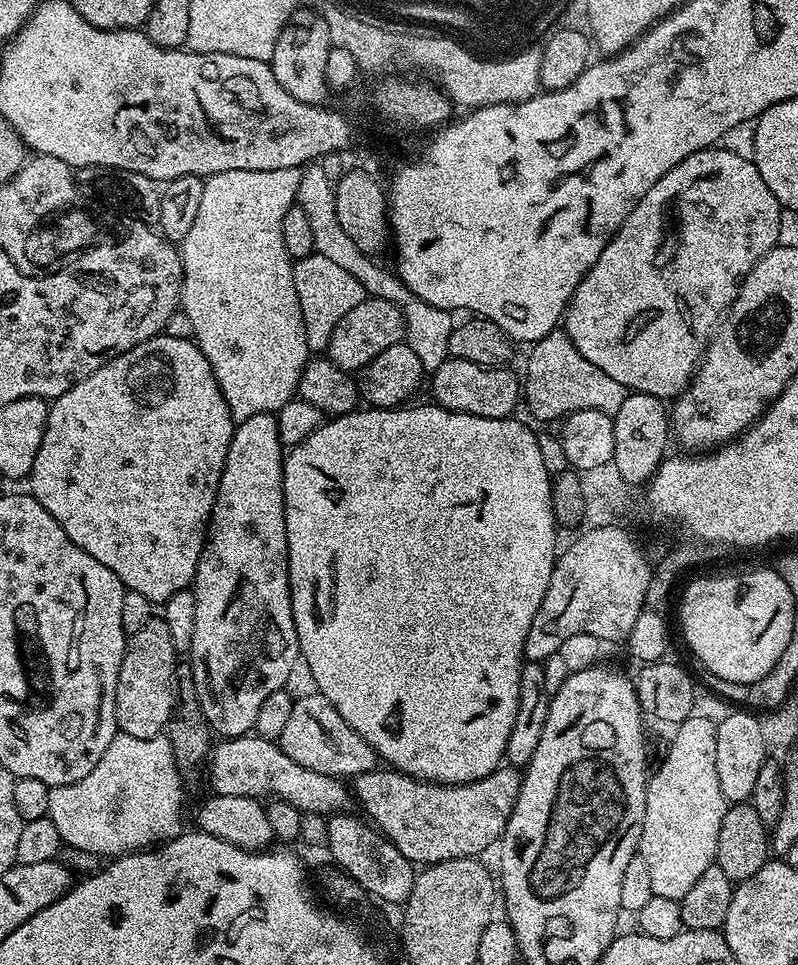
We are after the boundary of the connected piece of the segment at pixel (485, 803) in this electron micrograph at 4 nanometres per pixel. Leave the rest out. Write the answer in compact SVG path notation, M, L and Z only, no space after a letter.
M377 766L355 777L354 798L364 807L363 815L388 837L391 844L402 850L406 859L411 860L413 865L427 866L454 858L476 858L481 855L483 848L488 848L491 844L493 847L504 835L504 828L520 793L521 779L522 772L519 767L501 766L486 778L469 784L433 784L431 780L419 780L405 772Z

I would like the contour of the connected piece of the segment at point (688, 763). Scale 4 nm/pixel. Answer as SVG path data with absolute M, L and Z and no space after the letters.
M688 716L681 724L675 725L672 741L664 752L664 761L648 777L646 790L646 818L640 835L639 859L644 859L648 871L651 895L665 896L679 901L698 882L698 877L716 859L718 829L729 803L722 794L718 783L718 761L716 753L716 724L707 718Z

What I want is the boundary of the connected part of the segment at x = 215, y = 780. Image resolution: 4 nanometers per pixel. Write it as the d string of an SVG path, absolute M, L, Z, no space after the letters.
M255 734L224 738L211 749L206 761L208 784L211 791L218 796L234 794L235 796L255 796L257 798L275 798L290 802L301 814L313 812L322 817L329 817L349 807L350 788L343 779L298 766L280 749L279 743L267 740Z

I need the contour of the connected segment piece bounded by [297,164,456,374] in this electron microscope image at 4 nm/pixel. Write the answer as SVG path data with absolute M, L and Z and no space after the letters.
M320 164L307 165L302 171L299 180L299 194L297 205L309 217L310 227L313 230L315 253L327 259L332 259L339 267L344 267L355 280L359 282L361 291L369 297L386 300L396 305L403 314L406 326L405 343L418 355L425 373L432 373L445 360L449 359L450 334L456 325L453 313L449 309L430 306L422 302L391 269L386 270L373 257L365 256L357 245L339 225L337 210L335 209L335 187L332 178L320 167Z

